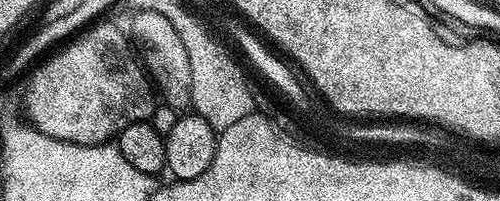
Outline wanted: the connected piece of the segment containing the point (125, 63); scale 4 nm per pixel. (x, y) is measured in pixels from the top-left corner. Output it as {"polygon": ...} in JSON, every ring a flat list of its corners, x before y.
{"polygon":[[104,22,87,26,77,37,59,46,50,55,55,54,51,59,43,58,33,68,34,76,26,87,25,118,40,133,60,141,79,143,82,147,96,147,99,143,110,143,121,131,128,129,128,125,149,120,156,106,155,88,147,72,140,66,127,36,122,36,120,28]]}

